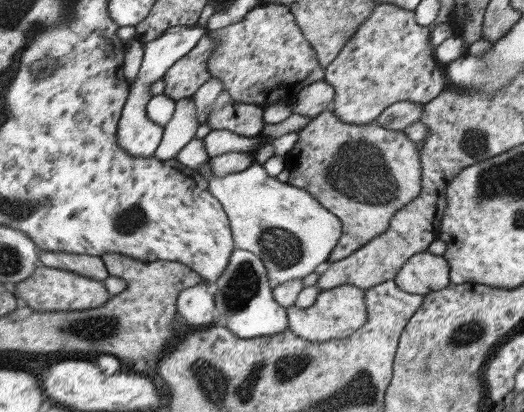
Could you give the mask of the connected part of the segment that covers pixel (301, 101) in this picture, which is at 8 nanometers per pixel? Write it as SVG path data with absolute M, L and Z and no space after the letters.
M326 80L314 81L300 90L292 109L296 115L315 118L326 109L331 109L334 99L334 87Z

